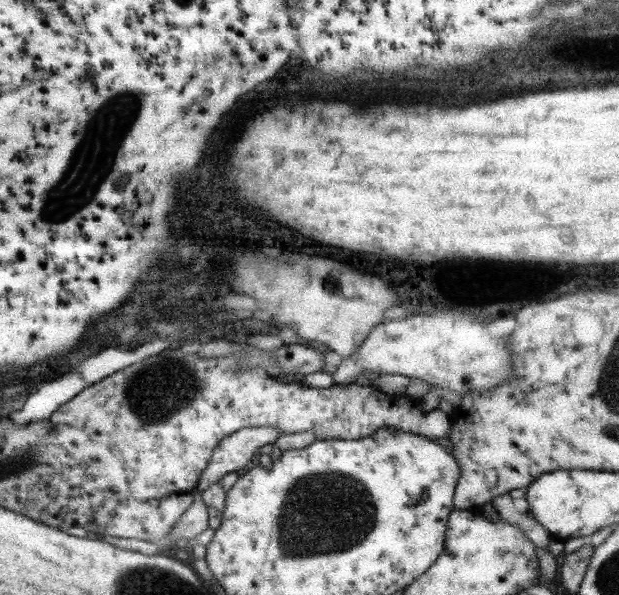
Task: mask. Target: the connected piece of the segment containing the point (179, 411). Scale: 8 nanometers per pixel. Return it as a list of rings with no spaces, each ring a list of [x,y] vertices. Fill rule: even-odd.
[[[175,348],[175,350],[163,350],[161,354],[156,354],[145,358],[142,362],[136,362],[118,370],[117,372],[103,378],[103,380],[97,381],[95,384],[85,388],[65,404],[65,412],[63,412],[63,406],[59,410],[53,412],[51,416],[51,422],[53,424],[67,424],[67,426],[75,426],[85,430],[93,440],[105,444],[113,454],[117,456],[119,460],[123,461],[123,466],[129,478],[130,491],[133,498],[138,501],[147,502],[147,500],[156,499],[159,501],[161,498],[165,498],[170,494],[177,494],[179,492],[191,492],[197,488],[197,483],[199,483],[199,477],[203,470],[207,468],[207,465],[211,462],[211,457],[213,457],[213,451],[215,447],[225,438],[233,433],[236,433],[241,428],[248,427],[268,427],[279,430],[283,434],[295,434],[295,432],[313,432],[317,440],[327,440],[329,438],[341,438],[341,439],[359,439],[365,438],[370,434],[375,433],[375,431],[385,428],[393,427],[405,431],[409,431],[418,435],[423,435],[424,437],[431,438],[441,438],[449,436],[449,431],[452,430],[453,424],[451,421],[450,413],[445,413],[438,408],[433,409],[429,412],[423,411],[420,407],[420,401],[418,399],[413,399],[411,397],[396,394],[387,394],[381,392],[372,386],[361,386],[355,382],[346,385],[333,385],[329,388],[317,388],[307,385],[303,382],[289,382],[283,377],[273,377],[267,373],[267,370],[263,367],[239,367],[237,362],[235,366],[173,366],[173,352],[177,352],[181,348]]]

